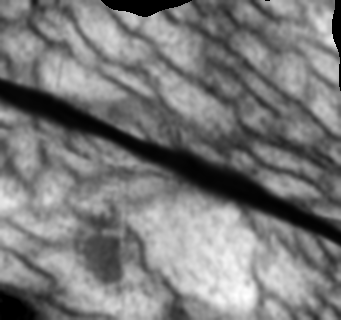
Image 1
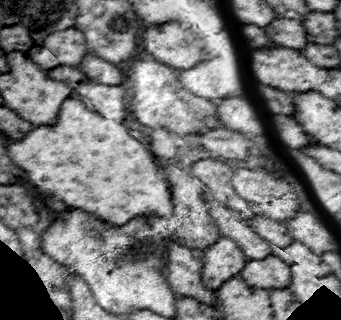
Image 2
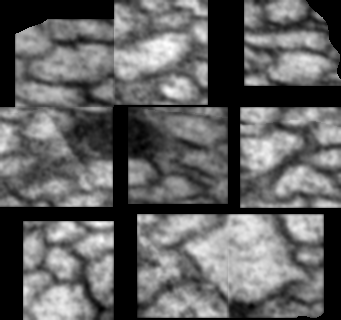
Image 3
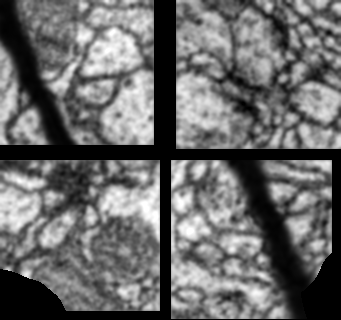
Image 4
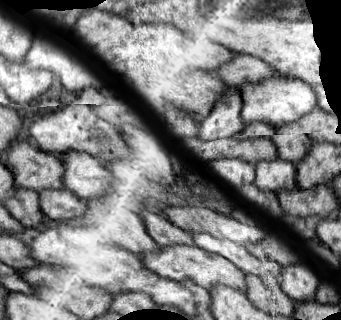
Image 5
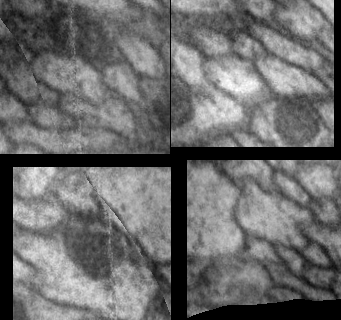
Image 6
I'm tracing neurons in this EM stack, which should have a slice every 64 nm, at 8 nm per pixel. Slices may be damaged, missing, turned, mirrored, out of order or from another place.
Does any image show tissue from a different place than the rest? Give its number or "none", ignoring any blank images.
4

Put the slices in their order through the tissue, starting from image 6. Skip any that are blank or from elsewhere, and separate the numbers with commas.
6, 1, 2, 5, 3

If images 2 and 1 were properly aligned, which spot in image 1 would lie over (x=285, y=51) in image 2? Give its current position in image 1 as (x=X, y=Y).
(x=209, y=43)

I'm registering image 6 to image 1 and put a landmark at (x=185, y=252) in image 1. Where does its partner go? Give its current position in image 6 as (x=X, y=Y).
(x=162, y=223)

